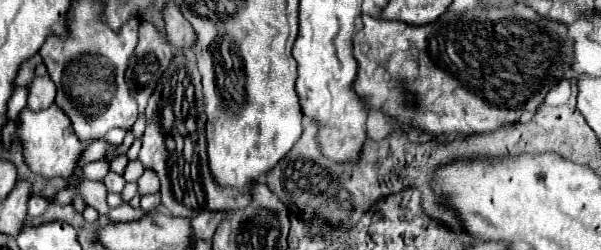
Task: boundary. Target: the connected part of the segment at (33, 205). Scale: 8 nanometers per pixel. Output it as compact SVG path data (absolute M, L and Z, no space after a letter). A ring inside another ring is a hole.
M32 195L30 201L28 201L28 215L38 217L38 215L42 215L46 211L46 207L48 207L48 197Z

